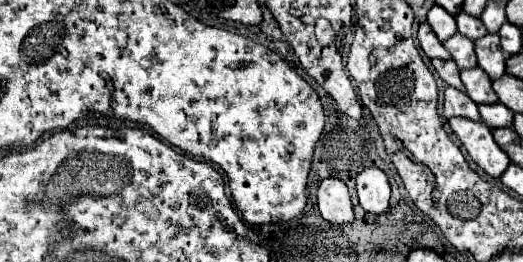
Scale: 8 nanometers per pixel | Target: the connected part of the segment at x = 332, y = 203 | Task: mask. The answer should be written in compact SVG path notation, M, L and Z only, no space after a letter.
M326 178L318 186L320 214L332 224L352 224L354 206L350 202L348 186L338 178Z

